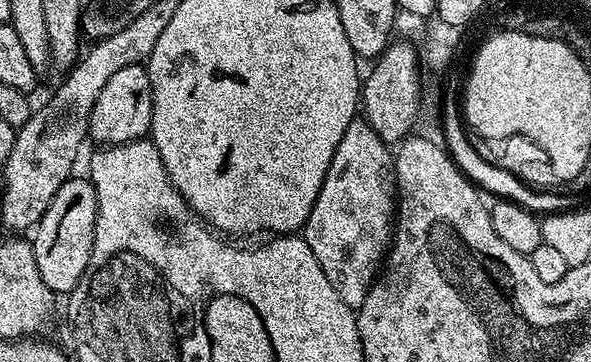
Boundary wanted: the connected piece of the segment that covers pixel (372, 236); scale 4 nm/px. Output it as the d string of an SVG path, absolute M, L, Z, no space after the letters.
M356 118L348 126L348 130L344 130L340 146L336 146L336 154L324 178L324 186L320 186L320 194L312 206L312 214L308 214L304 229L304 239L308 246L312 246L312 254L316 254L320 270L324 270L328 282L332 282L332 290L336 290L336 294L340 294L340 298L350 308L358 309L364 298L368 298L370 287L377 280L389 253L395 227L396 185L391 145L383 142L380 134L372 130L367 120Z

